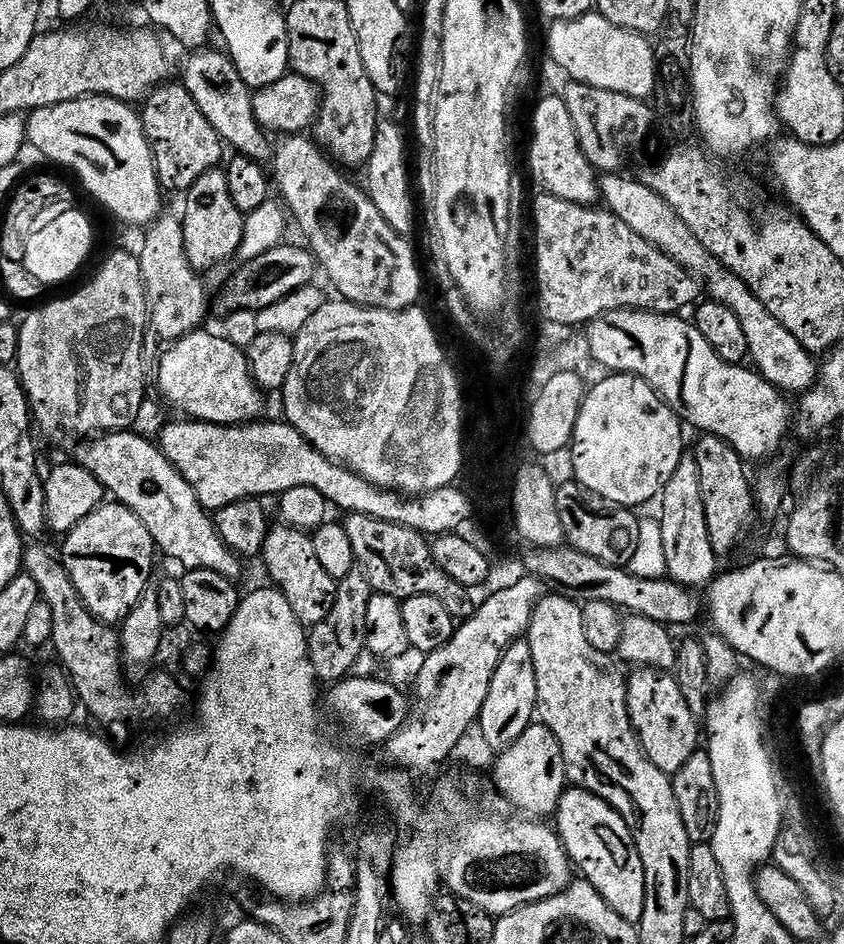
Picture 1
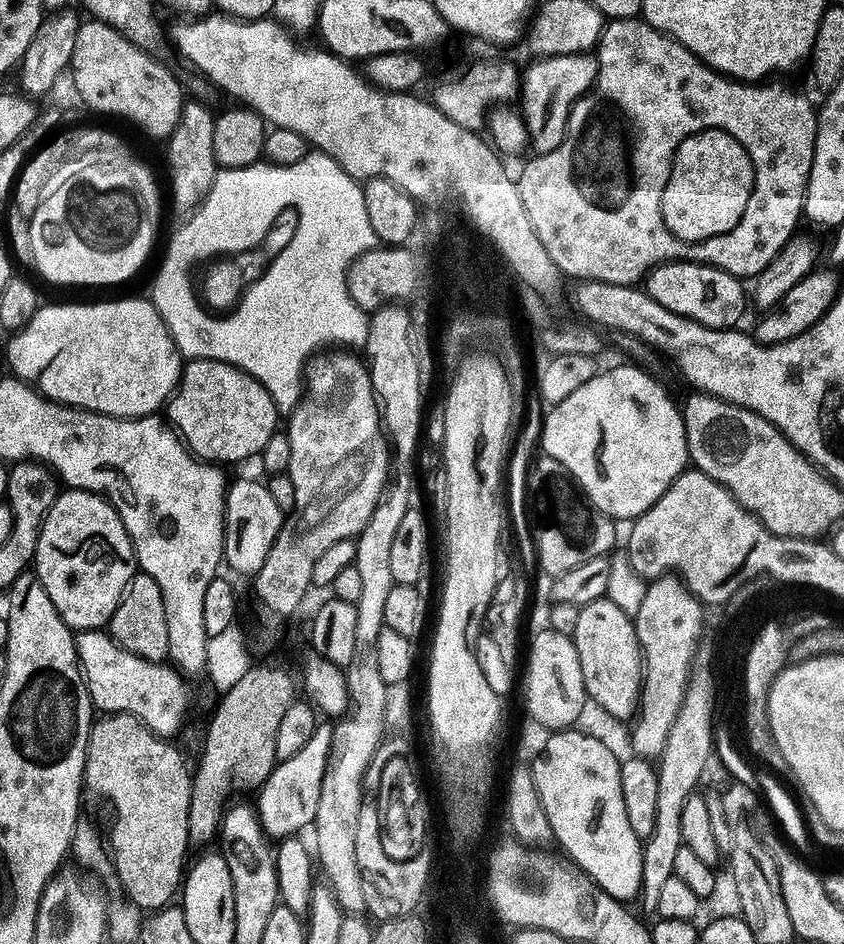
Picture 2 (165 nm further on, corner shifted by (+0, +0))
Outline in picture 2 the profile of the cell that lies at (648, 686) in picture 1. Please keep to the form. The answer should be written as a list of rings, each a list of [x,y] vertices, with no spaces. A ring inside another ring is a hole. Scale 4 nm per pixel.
[[[596,600],[580,608],[574,643],[589,697],[603,697],[603,692],[608,688],[608,696],[612,700],[631,698],[632,684],[641,683],[644,671],[644,654],[633,617],[627,616],[612,600]]]

